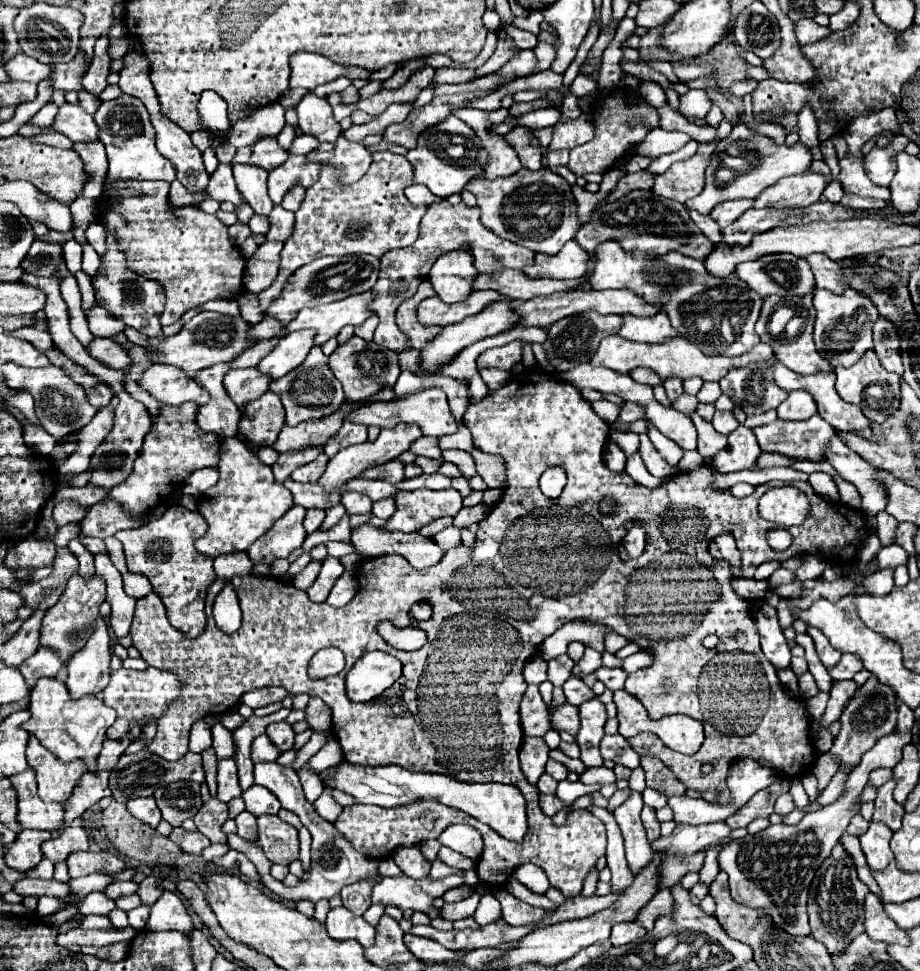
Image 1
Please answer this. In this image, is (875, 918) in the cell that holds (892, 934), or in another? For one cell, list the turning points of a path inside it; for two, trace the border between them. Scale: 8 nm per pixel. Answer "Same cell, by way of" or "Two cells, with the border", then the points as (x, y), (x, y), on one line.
Same cell, by way of (882, 929)

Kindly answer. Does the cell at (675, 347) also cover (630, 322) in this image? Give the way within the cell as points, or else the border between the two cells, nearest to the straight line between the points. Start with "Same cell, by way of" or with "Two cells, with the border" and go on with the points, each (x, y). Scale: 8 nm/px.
Two cells, with the border (617, 335), (620, 335), (622, 338), (625, 338), (626, 340), (633, 340), (634, 342), (639, 343), (665, 342), (668, 338), (675, 338), (679, 335)

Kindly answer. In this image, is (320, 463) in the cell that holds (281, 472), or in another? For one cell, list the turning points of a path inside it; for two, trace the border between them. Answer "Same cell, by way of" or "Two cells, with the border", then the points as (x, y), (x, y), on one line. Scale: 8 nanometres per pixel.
Two cells, with the border (290, 477), (290, 474), (294, 470), (296, 470), (296, 468), (299, 468), (304, 464), (316, 460), (316, 458), (321, 454), (322, 450)

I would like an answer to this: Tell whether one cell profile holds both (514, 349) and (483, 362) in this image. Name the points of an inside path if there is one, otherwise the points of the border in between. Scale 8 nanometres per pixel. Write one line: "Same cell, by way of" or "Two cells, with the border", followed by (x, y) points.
Same cell, by way of (491, 356)

